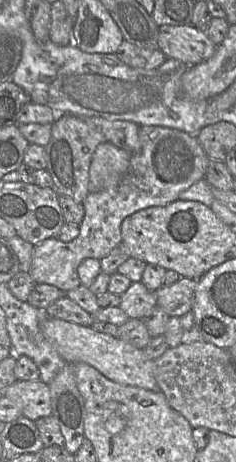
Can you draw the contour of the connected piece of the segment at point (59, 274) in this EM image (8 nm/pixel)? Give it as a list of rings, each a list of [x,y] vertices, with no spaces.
[[[140,126],[141,150],[130,156],[127,173],[115,186],[88,193],[83,201],[84,217],[78,236],[70,242],[49,238],[34,246],[28,274],[36,284],[55,286],[63,293],[81,285],[77,268],[87,258],[106,257],[121,243],[121,223],[137,211],[150,207],[166,206],[178,200],[181,192],[205,179],[209,161],[196,135],[161,127]]]

